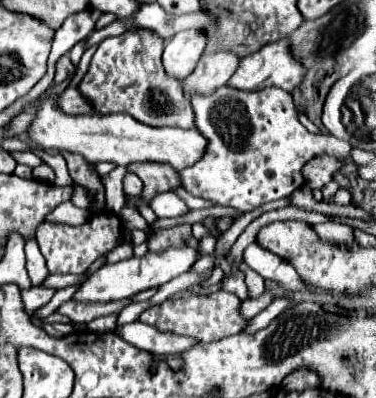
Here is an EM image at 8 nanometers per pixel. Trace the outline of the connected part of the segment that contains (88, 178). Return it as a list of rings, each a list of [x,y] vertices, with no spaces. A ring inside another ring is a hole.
[[[61,152],[61,154],[63,154],[65,160],[67,160],[69,174],[71,174],[71,178],[73,178],[75,184],[85,186],[87,190],[89,190],[89,188],[103,188],[101,182],[99,182],[99,178],[91,172],[87,160],[81,160],[81,156],[69,156],[69,152]]]

